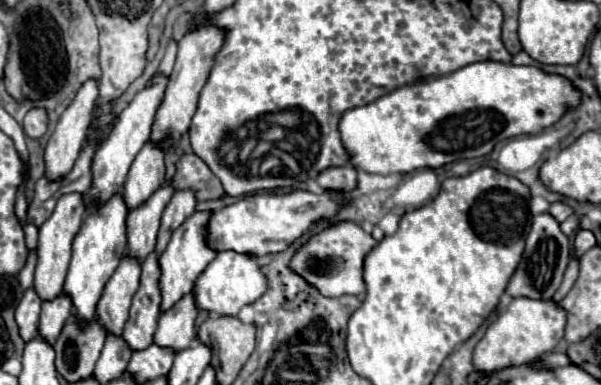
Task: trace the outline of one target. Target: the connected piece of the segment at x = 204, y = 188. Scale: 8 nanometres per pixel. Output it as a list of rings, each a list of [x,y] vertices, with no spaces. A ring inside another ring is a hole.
[[[196,154],[180,156],[180,160],[176,162],[172,186],[176,192],[178,190],[194,192],[196,200],[218,200],[226,196],[220,180]]]

